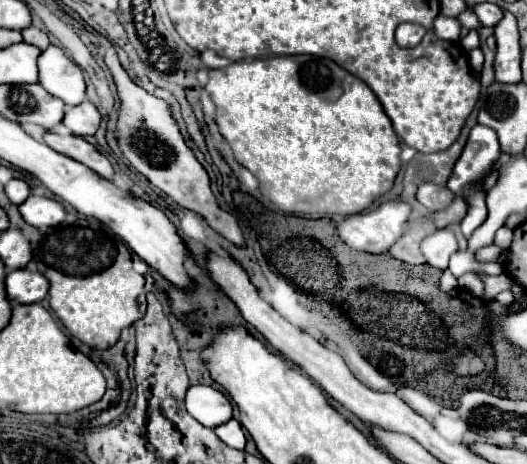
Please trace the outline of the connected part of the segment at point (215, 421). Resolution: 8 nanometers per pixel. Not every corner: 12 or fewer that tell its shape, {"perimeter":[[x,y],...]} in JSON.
{"perimeter":[[191,386],[187,412],[205,428],[231,420],[231,402],[211,386]]}

